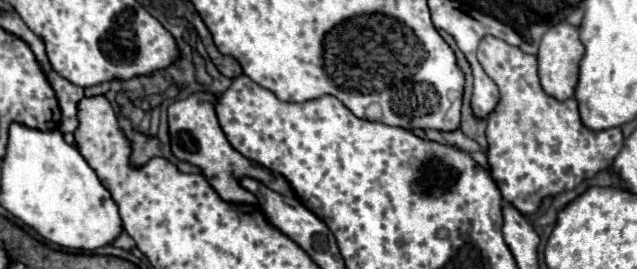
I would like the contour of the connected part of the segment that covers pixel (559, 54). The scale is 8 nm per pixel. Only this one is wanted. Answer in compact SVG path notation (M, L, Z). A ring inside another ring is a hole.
M568 22L554 24L542 38L538 48L538 64L540 64L540 82L542 88L554 96L556 100L568 100L576 92L578 74L580 74L580 60L584 56L584 46L580 42L580 28Z

